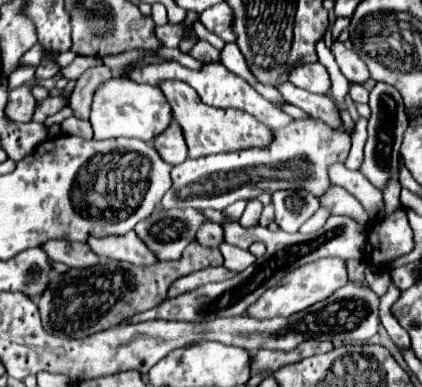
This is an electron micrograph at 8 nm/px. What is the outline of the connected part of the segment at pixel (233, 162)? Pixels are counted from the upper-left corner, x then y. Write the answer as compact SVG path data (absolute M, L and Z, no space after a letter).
M320 119L292 121L288 127L274 131L274 141L264 149L244 149L226 155L208 155L202 159L186 159L172 169L172 187L160 201L162 209L226 209L238 199L254 199L262 193L278 189L308 189L320 197L328 187L328 165L346 161L350 137L334 131Z

